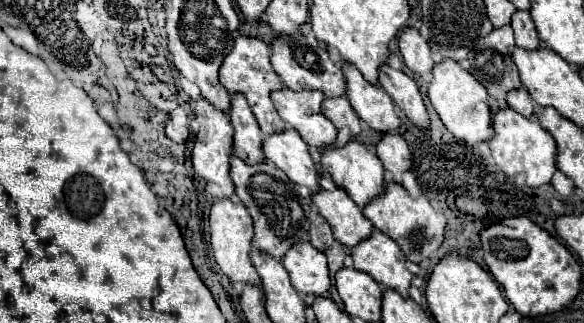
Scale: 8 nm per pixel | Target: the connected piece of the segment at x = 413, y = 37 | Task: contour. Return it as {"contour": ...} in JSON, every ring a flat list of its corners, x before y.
{"contour":[[406,28,400,34,398,48,404,58,404,64,416,74,428,74,436,64,430,58,430,44,420,36,416,28]]}

